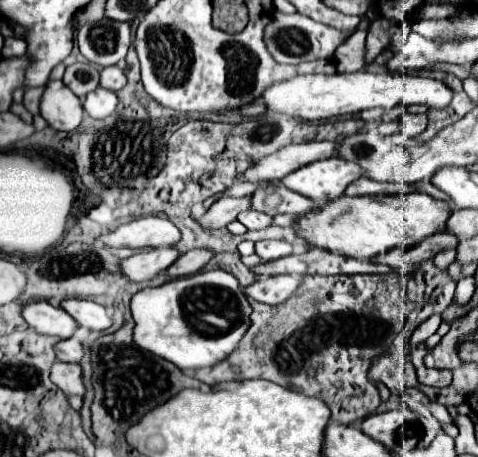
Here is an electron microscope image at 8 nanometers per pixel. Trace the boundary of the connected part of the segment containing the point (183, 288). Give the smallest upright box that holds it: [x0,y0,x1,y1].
[131,271,251,369]

